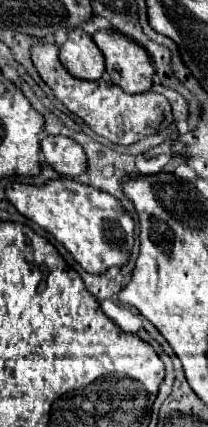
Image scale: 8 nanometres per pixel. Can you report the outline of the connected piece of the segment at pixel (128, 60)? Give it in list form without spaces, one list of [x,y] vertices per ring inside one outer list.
[[[98,30],[92,34],[96,46],[106,58],[106,72],[110,82],[122,86],[130,94],[140,94],[152,88],[154,68],[148,52],[122,32]]]

